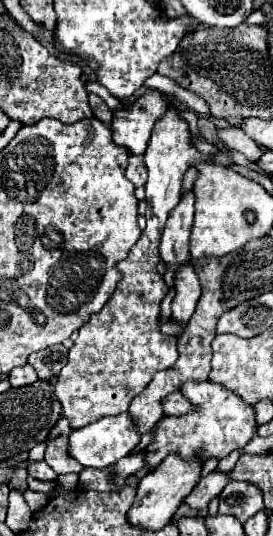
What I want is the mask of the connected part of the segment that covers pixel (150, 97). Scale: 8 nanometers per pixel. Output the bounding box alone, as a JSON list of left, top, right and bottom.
[112,90,168,156]

